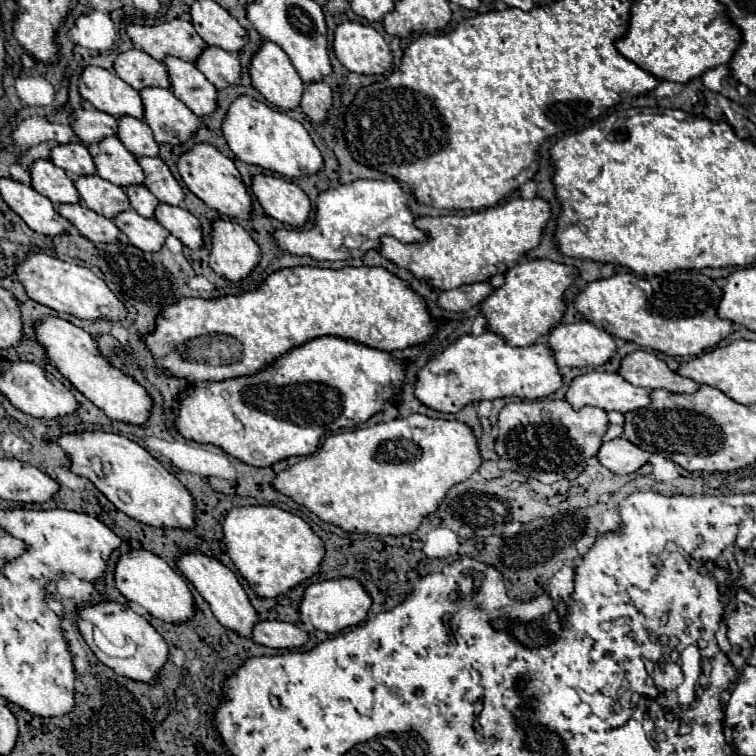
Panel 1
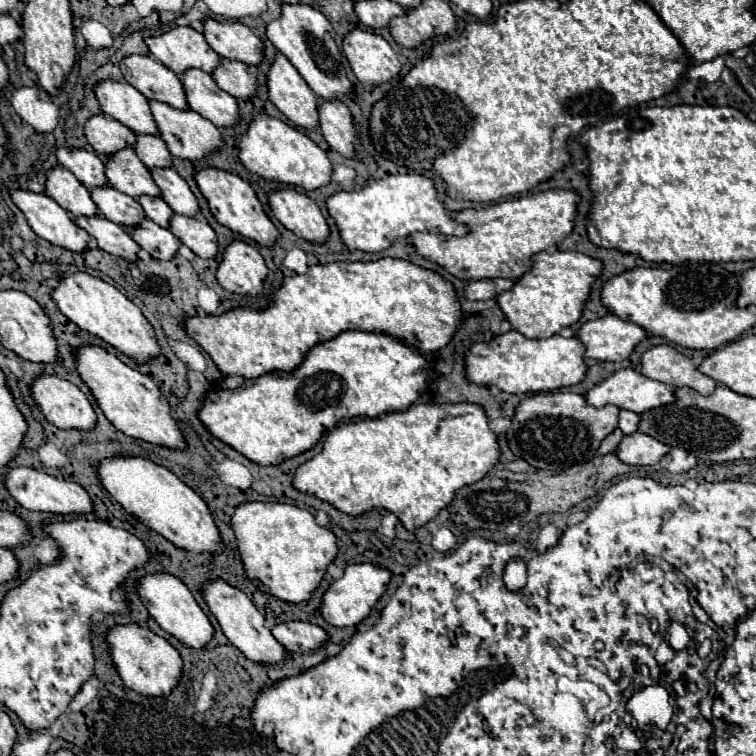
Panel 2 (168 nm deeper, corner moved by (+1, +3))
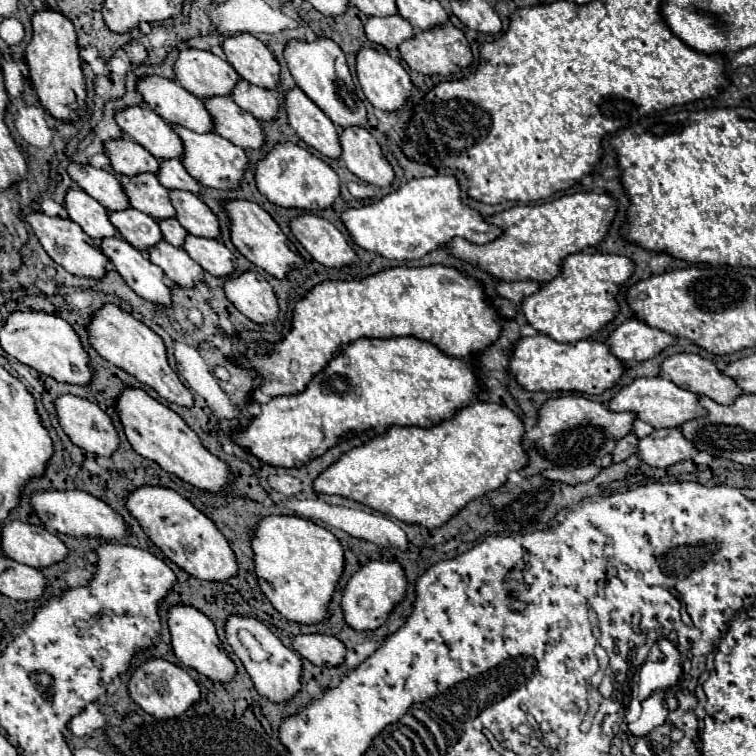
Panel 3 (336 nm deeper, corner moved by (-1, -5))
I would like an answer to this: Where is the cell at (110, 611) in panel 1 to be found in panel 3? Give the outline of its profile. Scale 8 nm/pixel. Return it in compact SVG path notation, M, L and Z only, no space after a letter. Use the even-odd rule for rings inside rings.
M163 658L145 660L129 680L129 694L135 704L139 704L147 714L155 718L175 718L185 712L193 702L199 700L197 682L177 664L167 662Z

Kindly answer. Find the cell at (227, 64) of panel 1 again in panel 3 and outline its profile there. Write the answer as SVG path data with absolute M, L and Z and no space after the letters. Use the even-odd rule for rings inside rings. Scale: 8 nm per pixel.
M239 78L239 82L235 84L231 98L239 108L243 108L245 112L253 114L259 120L273 120L277 116L277 110L279 110L277 98L271 90L249 84L243 78Z

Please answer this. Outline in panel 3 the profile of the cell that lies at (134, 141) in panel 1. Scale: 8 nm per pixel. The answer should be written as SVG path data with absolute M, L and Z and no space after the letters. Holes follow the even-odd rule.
M161 160L161 166L159 166L159 172L157 172L157 178L163 186L167 186L167 190L189 190L193 194L199 192L199 182L195 182L187 170L183 168L181 160Z

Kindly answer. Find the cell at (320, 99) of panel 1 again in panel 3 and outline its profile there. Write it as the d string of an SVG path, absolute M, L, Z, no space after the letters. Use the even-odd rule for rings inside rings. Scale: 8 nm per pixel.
M349 126L339 134L341 162L363 182L375 186L389 186L393 182L393 168L383 158L375 138L361 126Z

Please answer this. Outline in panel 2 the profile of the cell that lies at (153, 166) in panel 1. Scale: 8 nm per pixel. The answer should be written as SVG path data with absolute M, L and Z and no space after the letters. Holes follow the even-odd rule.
M151 168L153 180L163 192L163 200L171 206L175 214L183 216L197 216L199 214L199 202L187 182L173 170L173 168Z

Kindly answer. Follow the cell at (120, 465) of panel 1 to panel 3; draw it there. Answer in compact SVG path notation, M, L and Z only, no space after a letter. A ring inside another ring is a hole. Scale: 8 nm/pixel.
M139 486L129 492L125 506L153 544L191 576L201 580L227 580L237 574L235 554L225 536L217 530L213 520L209 520L179 492L165 486Z

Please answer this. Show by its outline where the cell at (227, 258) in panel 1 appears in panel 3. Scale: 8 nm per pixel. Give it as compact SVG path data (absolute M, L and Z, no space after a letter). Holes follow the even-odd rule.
M253 270L241 272L225 280L225 296L233 306L257 324L271 324L277 318L279 306L271 284Z

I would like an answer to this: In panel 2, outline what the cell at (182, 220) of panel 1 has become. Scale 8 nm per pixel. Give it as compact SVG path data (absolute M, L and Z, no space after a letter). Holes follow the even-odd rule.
M175 214L171 218L171 232L199 258L215 258L219 252L215 230L201 218L185 218Z

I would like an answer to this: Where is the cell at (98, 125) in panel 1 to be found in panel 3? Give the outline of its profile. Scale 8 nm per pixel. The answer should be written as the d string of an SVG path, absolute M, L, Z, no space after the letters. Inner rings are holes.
M127 136L105 140L103 146L105 146L107 158L111 160L111 166L119 174L135 176L141 172L155 174L159 170L159 160L151 152L147 152L143 146L129 140Z

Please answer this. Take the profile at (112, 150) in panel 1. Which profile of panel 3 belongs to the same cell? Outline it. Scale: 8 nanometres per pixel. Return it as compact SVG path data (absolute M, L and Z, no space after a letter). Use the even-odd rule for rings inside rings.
M143 172L125 180L123 190L129 198L129 204L151 218L173 218L175 208L169 202L169 190L163 188L155 174Z

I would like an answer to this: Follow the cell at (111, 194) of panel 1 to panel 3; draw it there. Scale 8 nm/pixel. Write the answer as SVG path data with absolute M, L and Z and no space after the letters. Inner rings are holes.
M135 208L113 210L109 212L109 220L119 230L121 238L127 240L131 246L135 246L141 252L145 252L147 248L151 248L163 238L157 222L151 216Z

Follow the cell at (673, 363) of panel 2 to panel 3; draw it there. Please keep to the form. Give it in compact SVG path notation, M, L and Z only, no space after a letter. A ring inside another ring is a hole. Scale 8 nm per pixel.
M673 354L665 358L661 364L661 376L667 376L679 388L685 388L697 396L707 396L719 404L731 404L741 394L741 388L735 384L733 378L721 374L711 360L701 358L699 354Z

